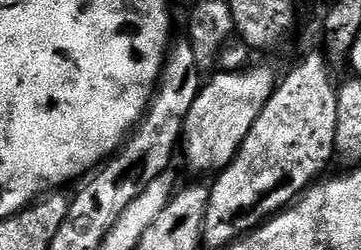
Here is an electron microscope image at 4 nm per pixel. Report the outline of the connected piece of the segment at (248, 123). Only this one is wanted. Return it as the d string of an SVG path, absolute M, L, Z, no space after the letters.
M247 68L244 72L218 71L202 85L197 102L183 127L182 147L187 147L187 164L195 172L218 174L230 166L238 154L261 110L277 87L277 75L271 68Z

